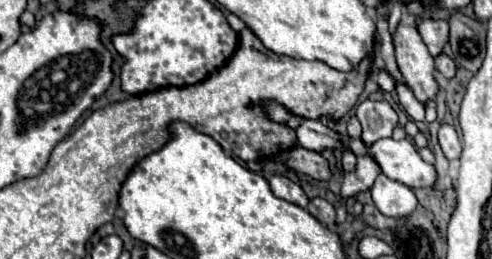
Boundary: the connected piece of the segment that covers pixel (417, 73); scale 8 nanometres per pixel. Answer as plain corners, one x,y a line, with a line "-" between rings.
398,25
396,37
394,37
394,49
396,49
396,61
402,71
402,77
414,97
424,105
430,99
436,99
440,93
438,81
436,81
436,67
434,59
428,53
420,33
416,27

